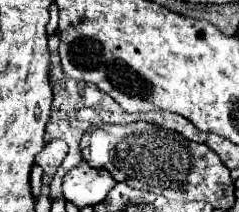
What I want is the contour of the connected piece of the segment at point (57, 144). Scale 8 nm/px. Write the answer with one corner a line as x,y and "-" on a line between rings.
55,139
53,143
45,145
45,149
37,155
37,165
43,169
43,185
49,185
55,171
59,169
61,161
65,159
65,153
67,153
67,145
65,141
61,139

